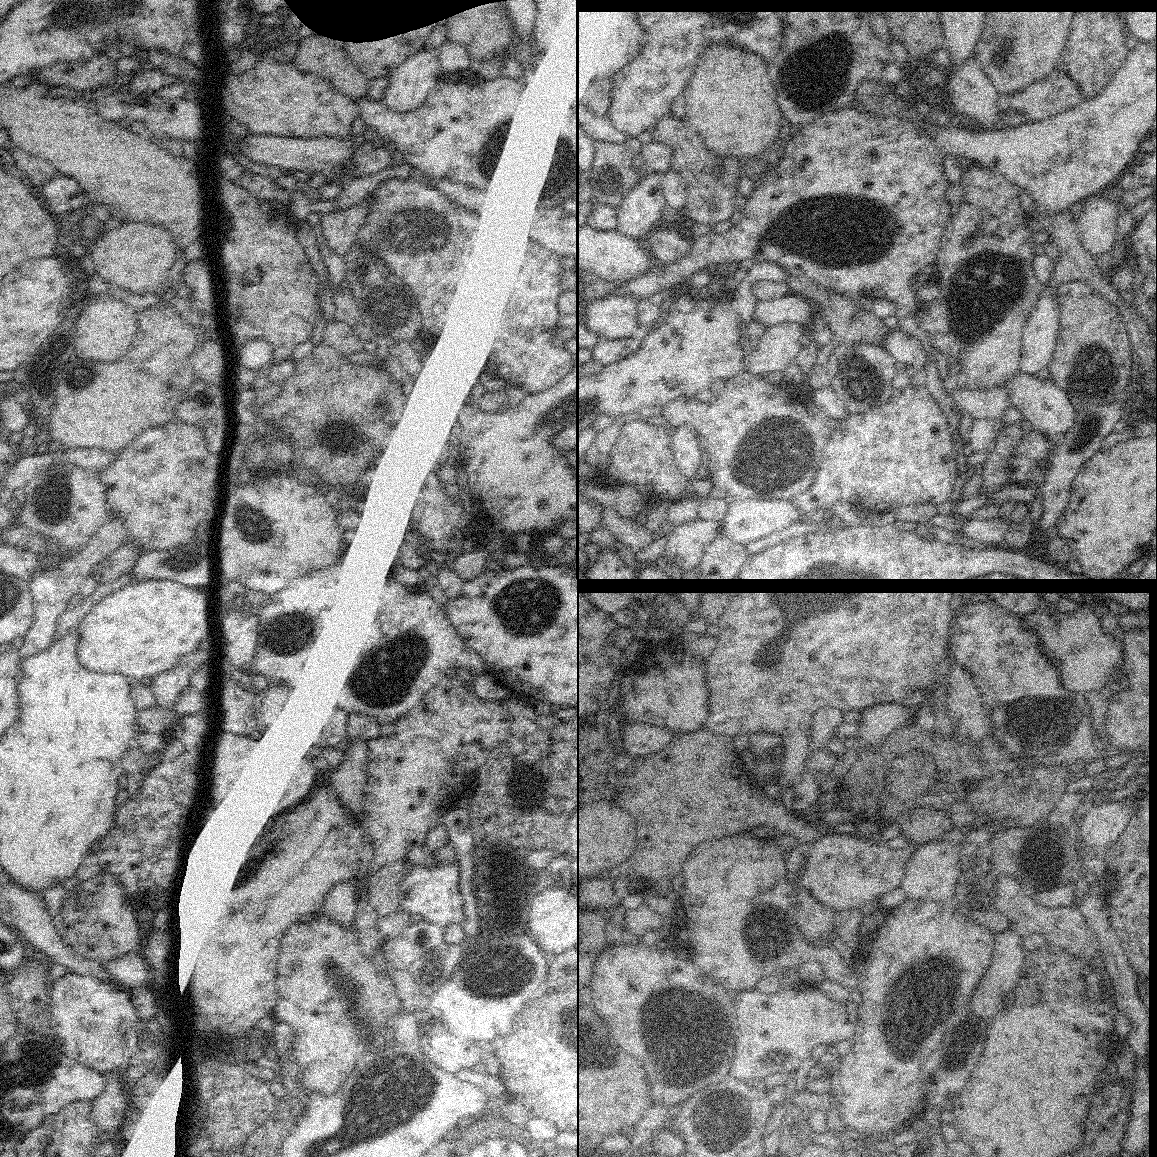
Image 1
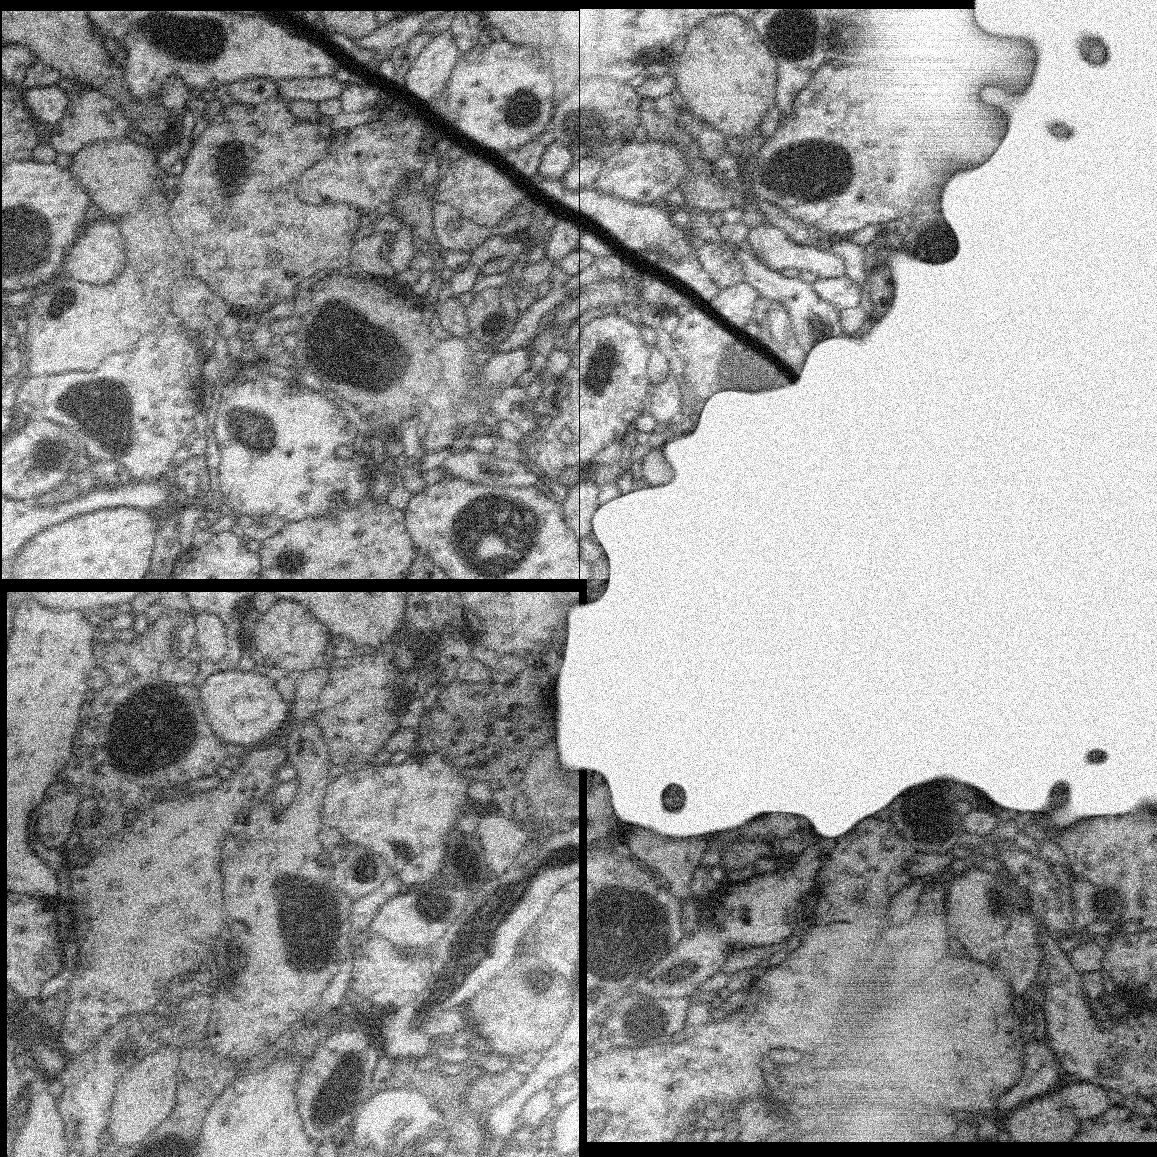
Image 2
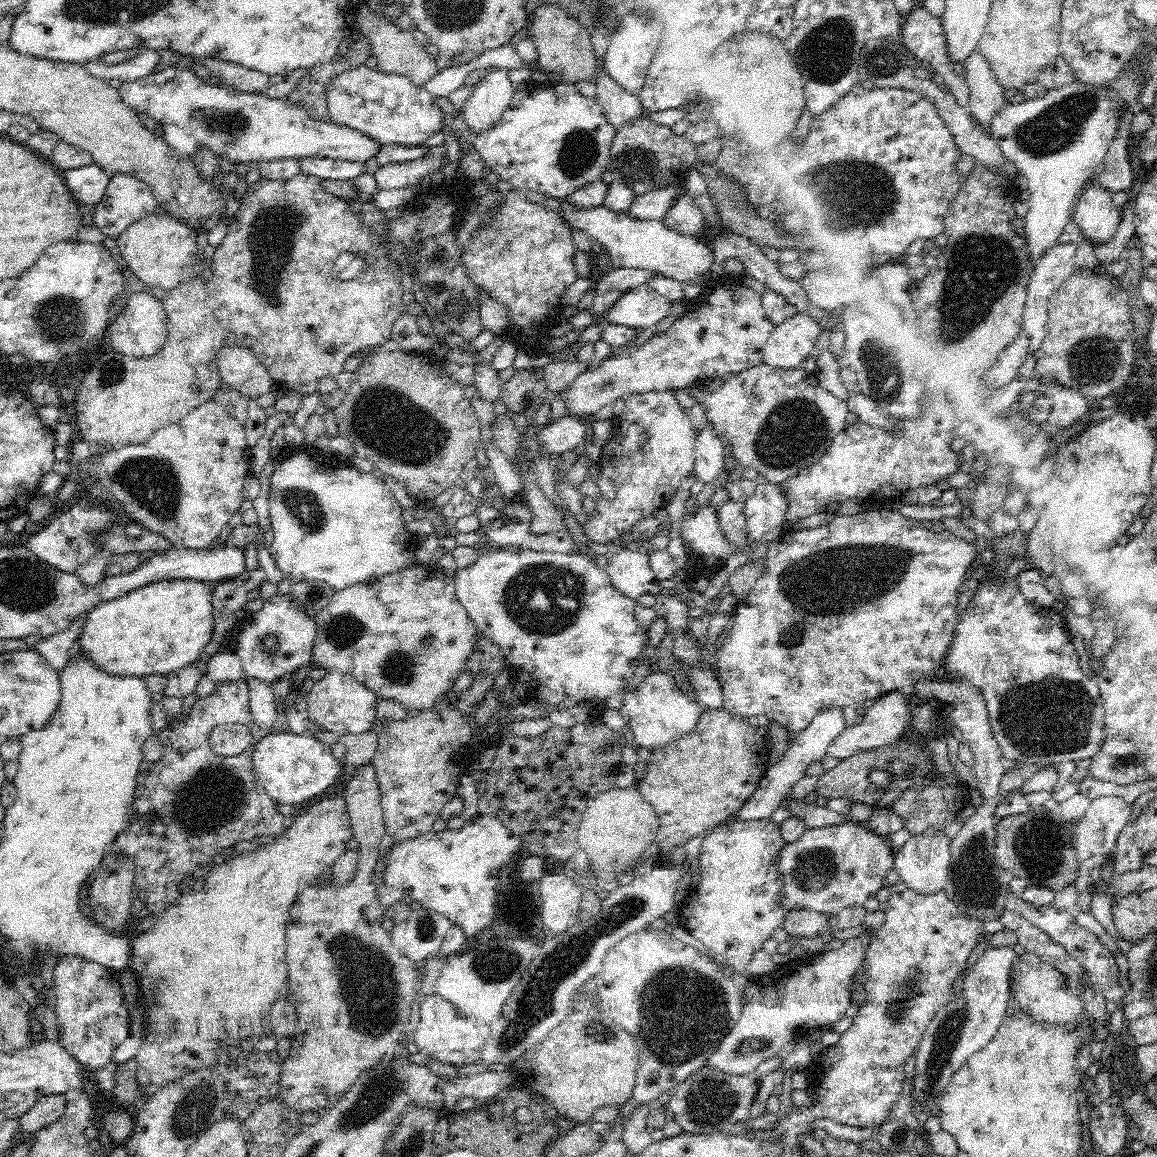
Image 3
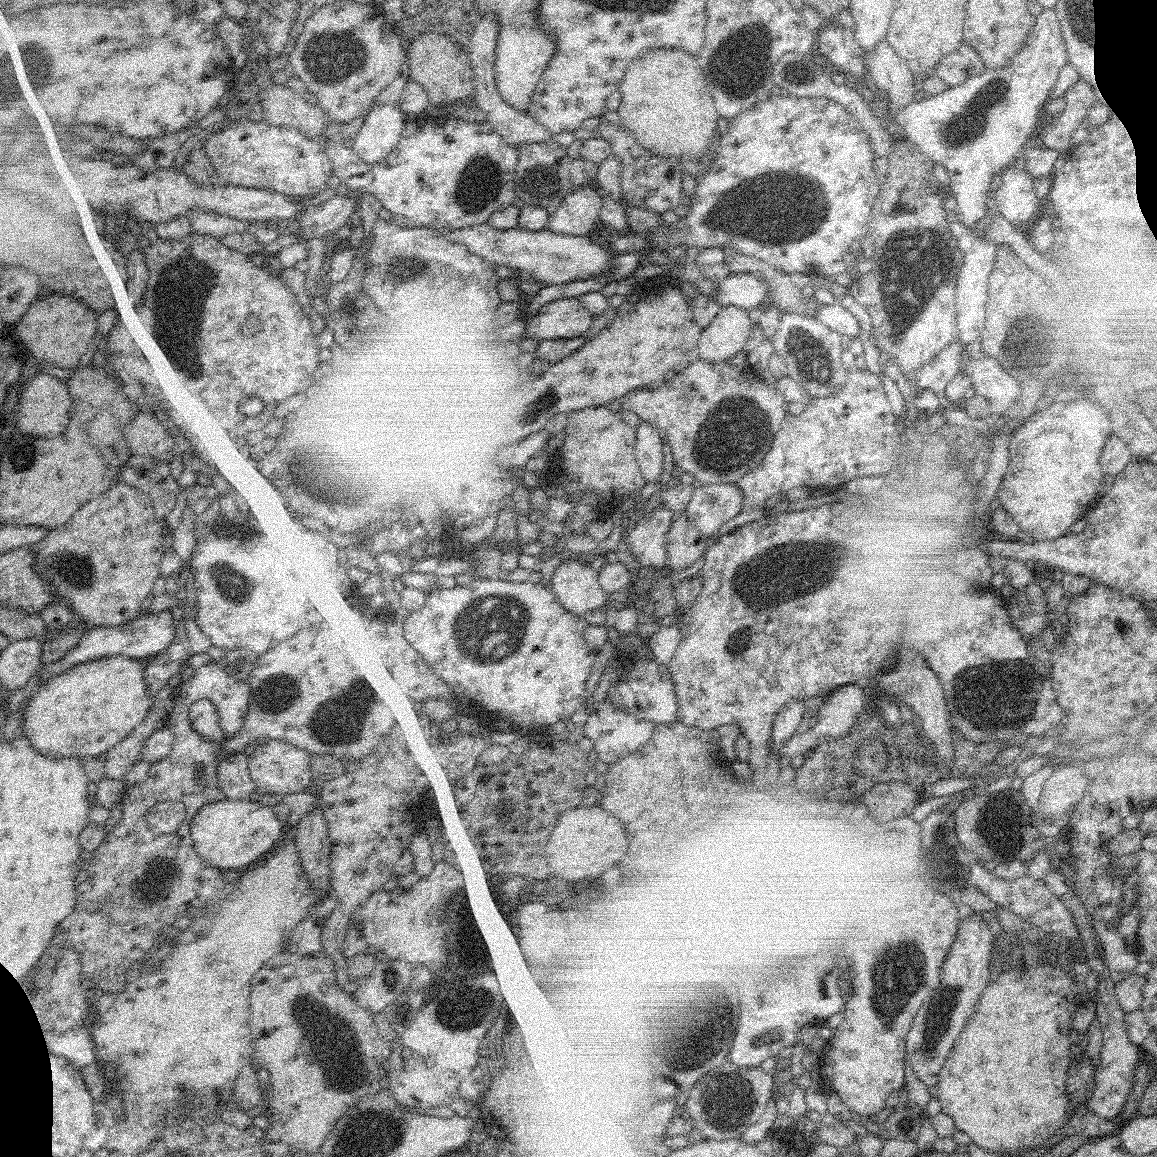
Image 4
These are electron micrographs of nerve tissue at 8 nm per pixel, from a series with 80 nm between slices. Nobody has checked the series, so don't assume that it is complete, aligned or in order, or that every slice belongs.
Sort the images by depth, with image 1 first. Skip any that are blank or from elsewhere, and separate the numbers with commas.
1, 4, 3, 2

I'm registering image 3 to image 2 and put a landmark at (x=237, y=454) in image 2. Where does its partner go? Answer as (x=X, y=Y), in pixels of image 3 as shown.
(x=286, y=526)

